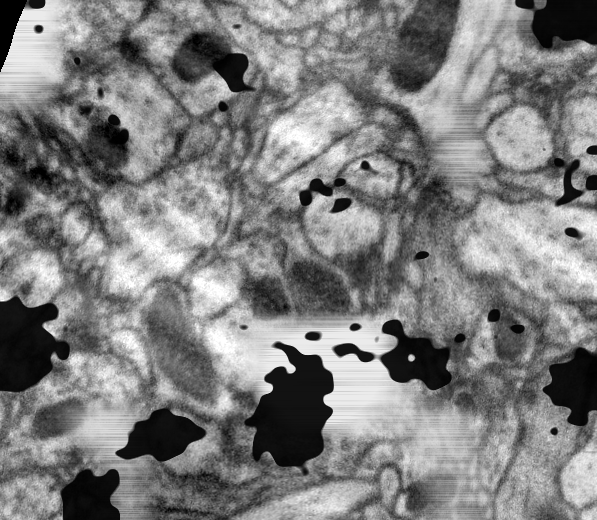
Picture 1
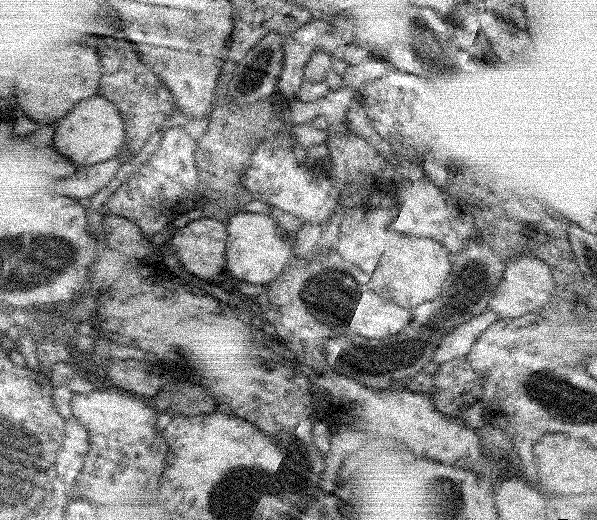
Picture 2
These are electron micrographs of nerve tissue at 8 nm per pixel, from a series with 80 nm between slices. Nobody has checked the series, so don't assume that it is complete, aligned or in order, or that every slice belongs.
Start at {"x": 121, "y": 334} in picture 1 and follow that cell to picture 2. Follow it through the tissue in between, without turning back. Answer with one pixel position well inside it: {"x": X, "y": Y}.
{"x": 459, "y": 344}

